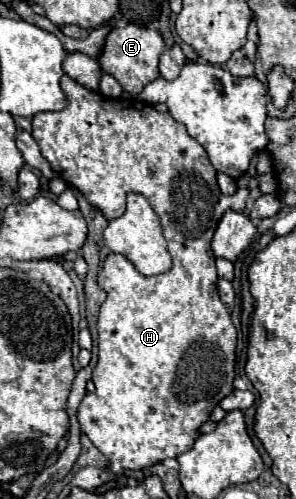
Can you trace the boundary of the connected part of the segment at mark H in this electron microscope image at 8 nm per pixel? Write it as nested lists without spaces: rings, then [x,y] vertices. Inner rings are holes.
[[[62,75],[62,81],[60,81],[60,87],[68,99],[68,105],[58,111],[58,113],[36,113],[32,117],[32,137],[36,139],[40,151],[42,151],[42,157],[50,163],[52,171],[62,177],[68,185],[76,187],[86,199],[90,205],[98,207],[104,215],[122,215],[124,211],[124,199],[128,193],[140,193],[144,195],[150,205],[154,207],[156,215],[160,217],[160,223],[162,223],[162,229],[164,229],[164,237],[166,237],[166,243],[168,243],[168,251],[172,255],[172,269],[162,273],[162,275],[154,275],[154,277],[144,277],[140,275],[134,265],[120,253],[110,253],[106,259],[104,259],[104,265],[102,269],[98,271],[98,285],[108,293],[106,301],[102,303],[100,307],[100,315],[98,315],[98,363],[94,367],[94,373],[92,373],[92,381],[96,385],[96,391],[94,393],[88,393],[82,403],[80,403],[80,409],[78,409],[78,421],[80,421],[80,429],[82,433],[88,435],[88,439],[96,445],[96,449],[100,449],[108,459],[110,459],[110,471],[112,473],[120,473],[124,469],[144,469],[144,467],[150,467],[154,463],[160,463],[162,459],[166,457],[178,457],[180,453],[188,451],[194,443],[194,439],[198,437],[198,427],[202,423],[208,421],[212,409],[230,393],[234,391],[232,387],[232,381],[234,381],[234,361],[236,361],[236,355],[234,355],[234,349],[236,349],[236,329],[230,321],[230,311],[228,307],[220,301],[218,297],[218,289],[216,289],[216,281],[218,281],[218,275],[216,275],[216,265],[214,265],[214,253],[210,249],[210,241],[212,241],[212,235],[216,231],[216,225],[220,221],[220,217],[224,215],[224,211],[228,209],[236,209],[240,207],[240,211],[244,211],[246,207],[246,201],[248,201],[248,181],[250,177],[248,175],[242,175],[238,179],[238,187],[236,187],[236,193],[234,195],[222,195],[222,191],[218,189],[218,183],[216,183],[216,171],[204,151],[204,147],[192,139],[186,131],[186,127],[182,123],[178,123],[170,113],[160,113],[156,111],[152,105],[144,103],[144,101],[138,101],[138,99],[110,99],[110,97],[102,97],[102,93],[98,91],[92,91],[92,89],[86,89],[82,85],[78,85],[74,79],[70,79],[68,75]],[[180,381],[186,383],[186,389],[188,391],[198,391],[198,395],[202,397],[190,397],[190,399],[180,399],[180,393],[178,393],[178,385]]]

